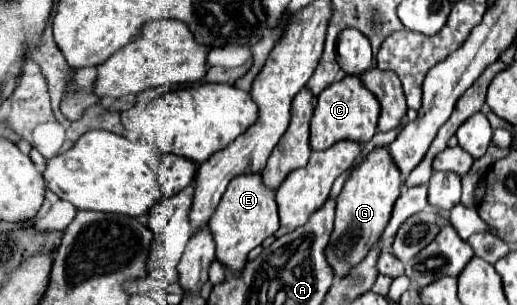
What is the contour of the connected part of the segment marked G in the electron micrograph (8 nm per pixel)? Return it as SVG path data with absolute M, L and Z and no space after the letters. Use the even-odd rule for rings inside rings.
M388 145L362 155L356 165L350 169L350 175L342 187L342 193L336 199L336 221L330 245L326 249L326 257L336 275L346 275L348 269L358 265L372 245L380 239L386 221L390 221L390 209L400 195L404 179L400 169L396 167Z

